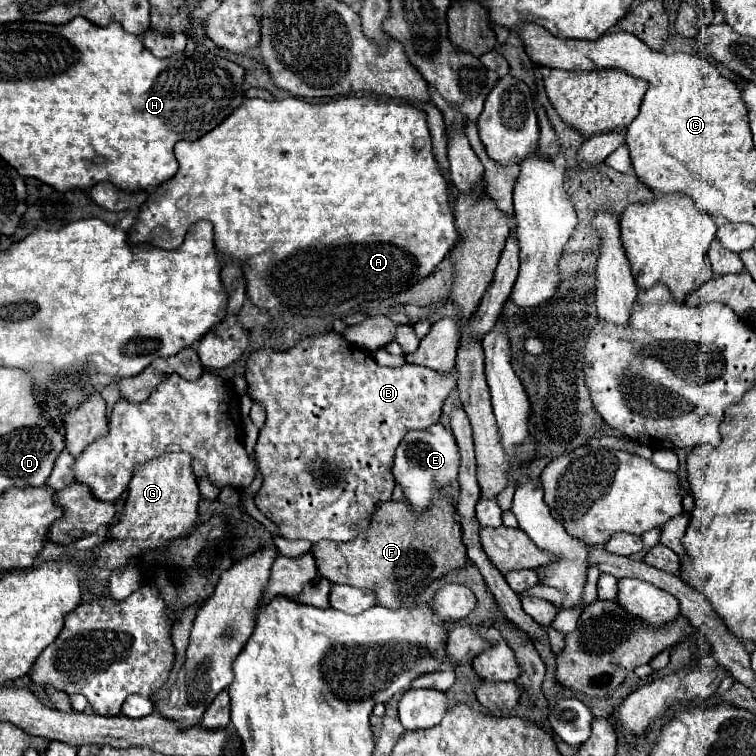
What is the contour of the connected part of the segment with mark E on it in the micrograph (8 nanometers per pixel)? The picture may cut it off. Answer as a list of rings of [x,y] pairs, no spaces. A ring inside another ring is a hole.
[[[441,423],[431,425],[427,429],[411,429],[399,443],[393,459],[393,475],[395,481],[403,487],[405,499],[411,503],[415,513],[423,513],[435,491],[449,495],[455,503],[459,497],[457,485],[457,469],[459,469],[459,451],[453,439],[453,433],[447,431]],[[435,487],[449,487],[449,489],[435,489]]]

